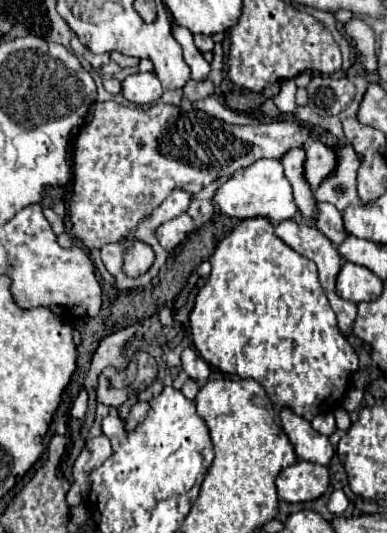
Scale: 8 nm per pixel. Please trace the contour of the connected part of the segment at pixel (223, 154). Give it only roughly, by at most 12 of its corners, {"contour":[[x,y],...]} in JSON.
{"contour":[[95,102],[73,150],[69,234],[127,240],[191,196],[303,146],[295,120],[235,126],[195,108]]}

